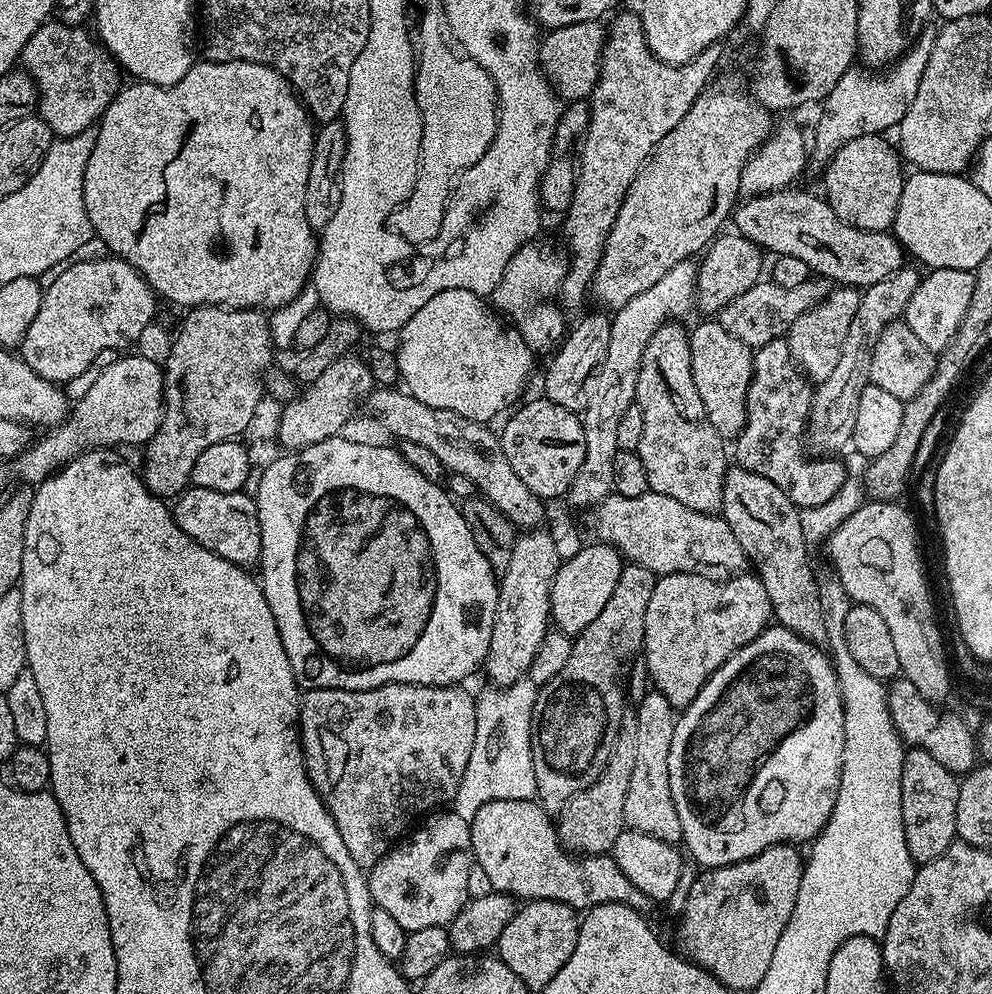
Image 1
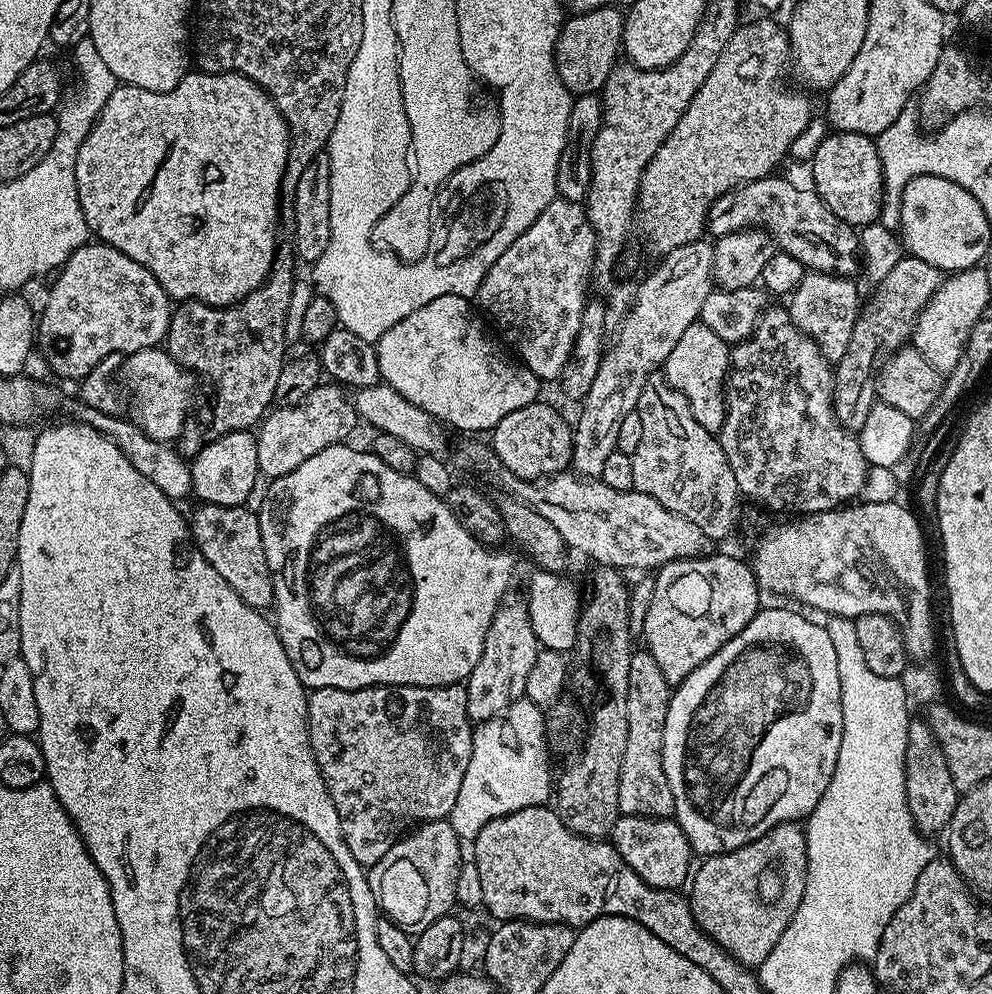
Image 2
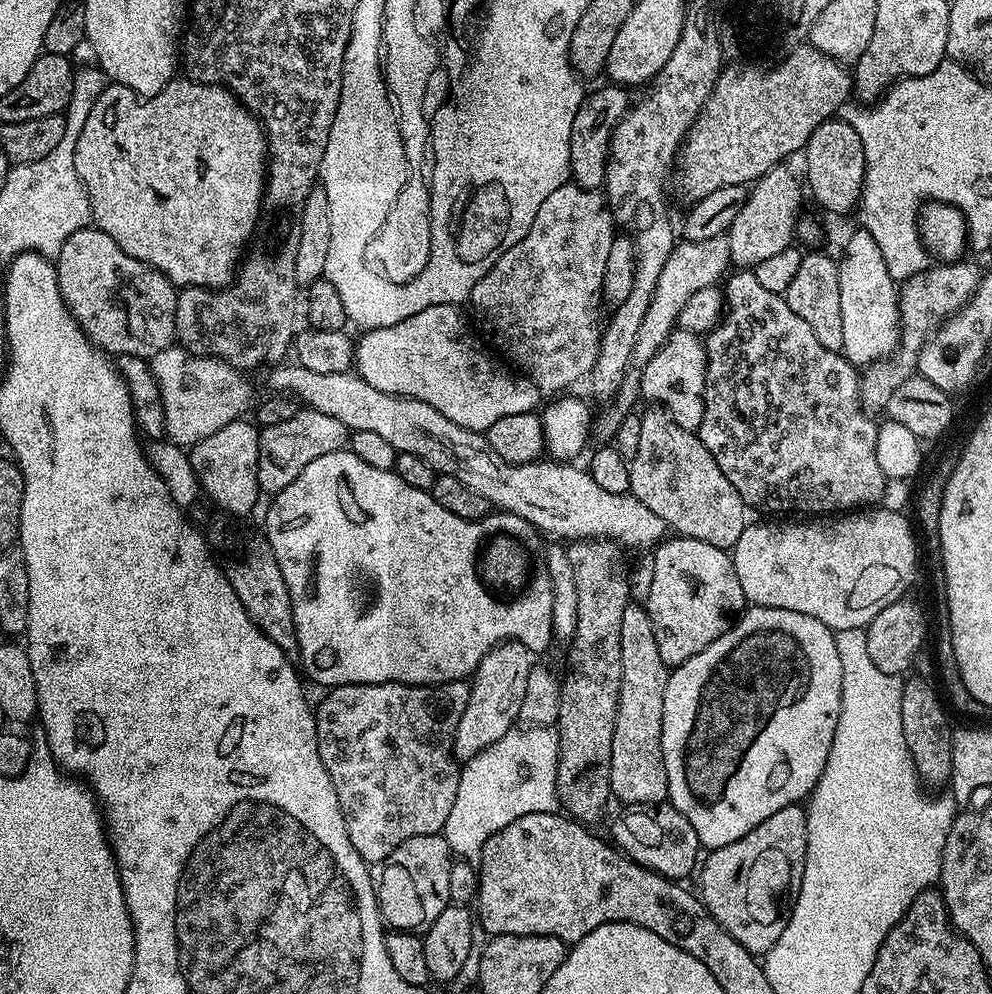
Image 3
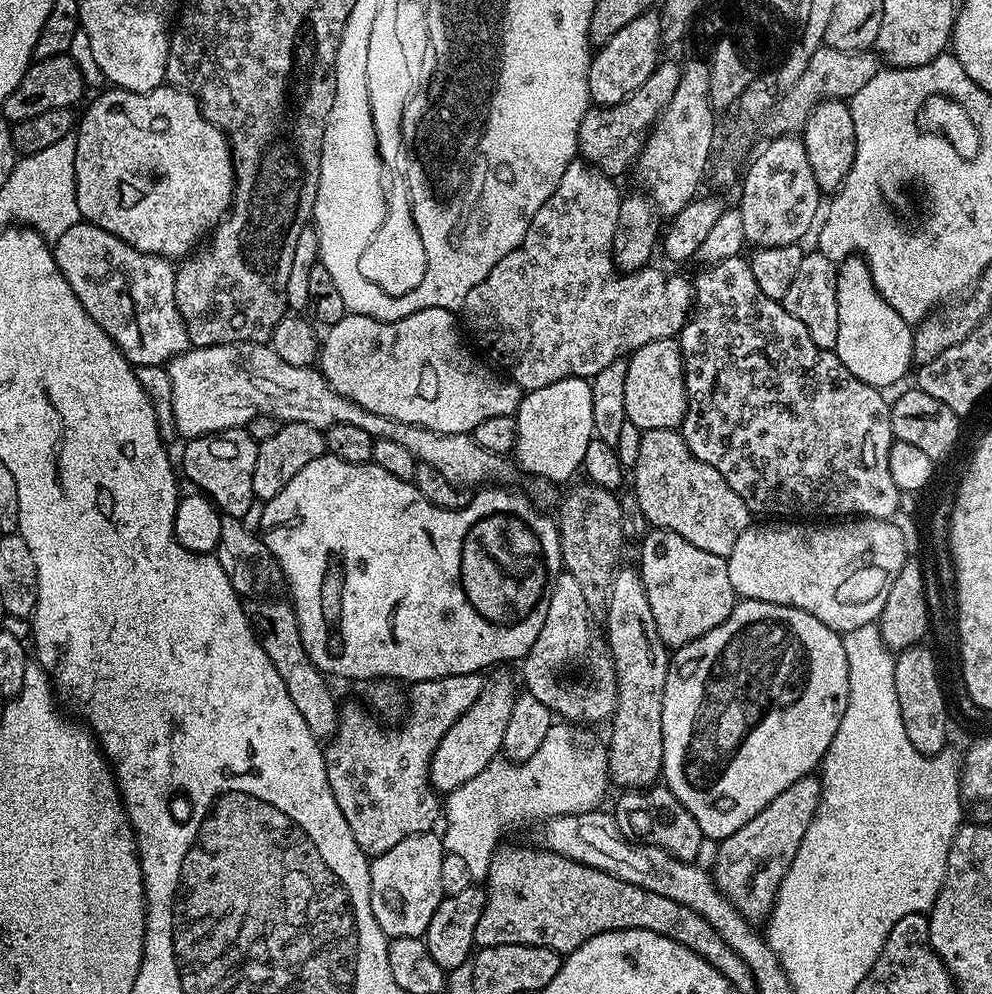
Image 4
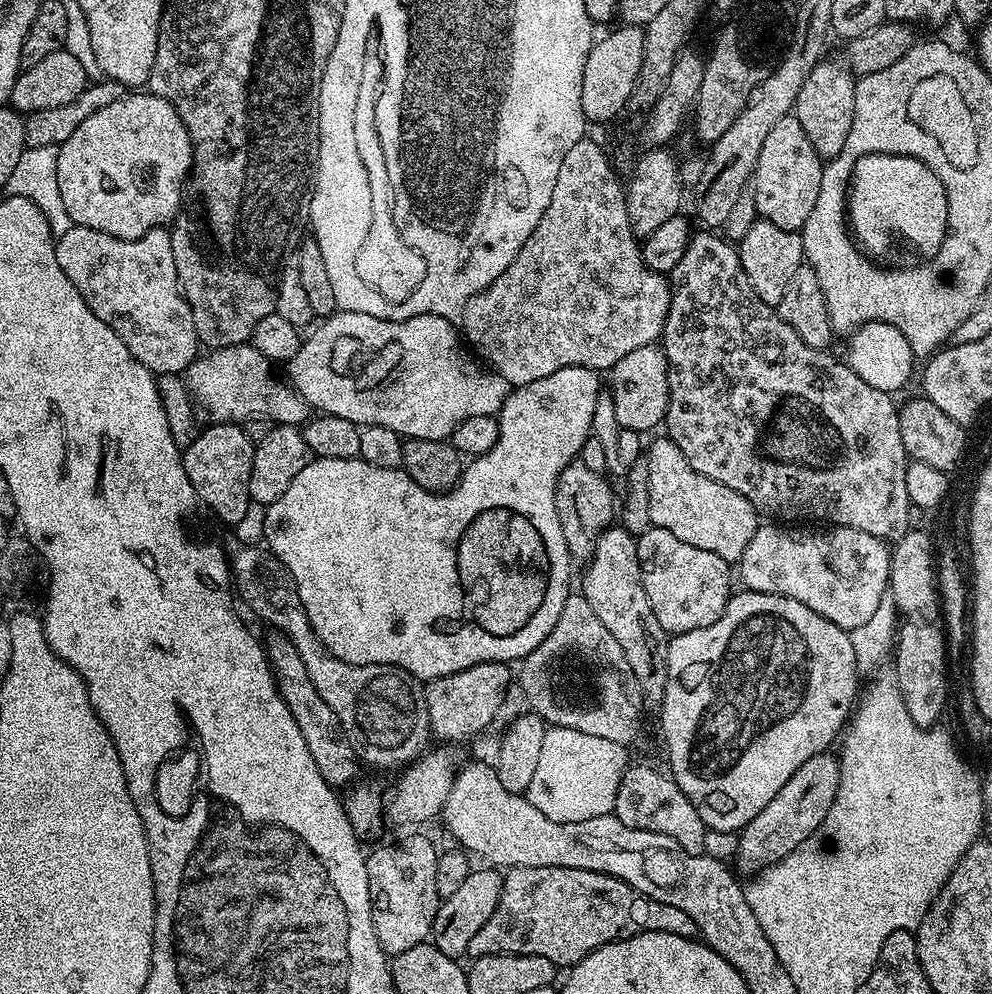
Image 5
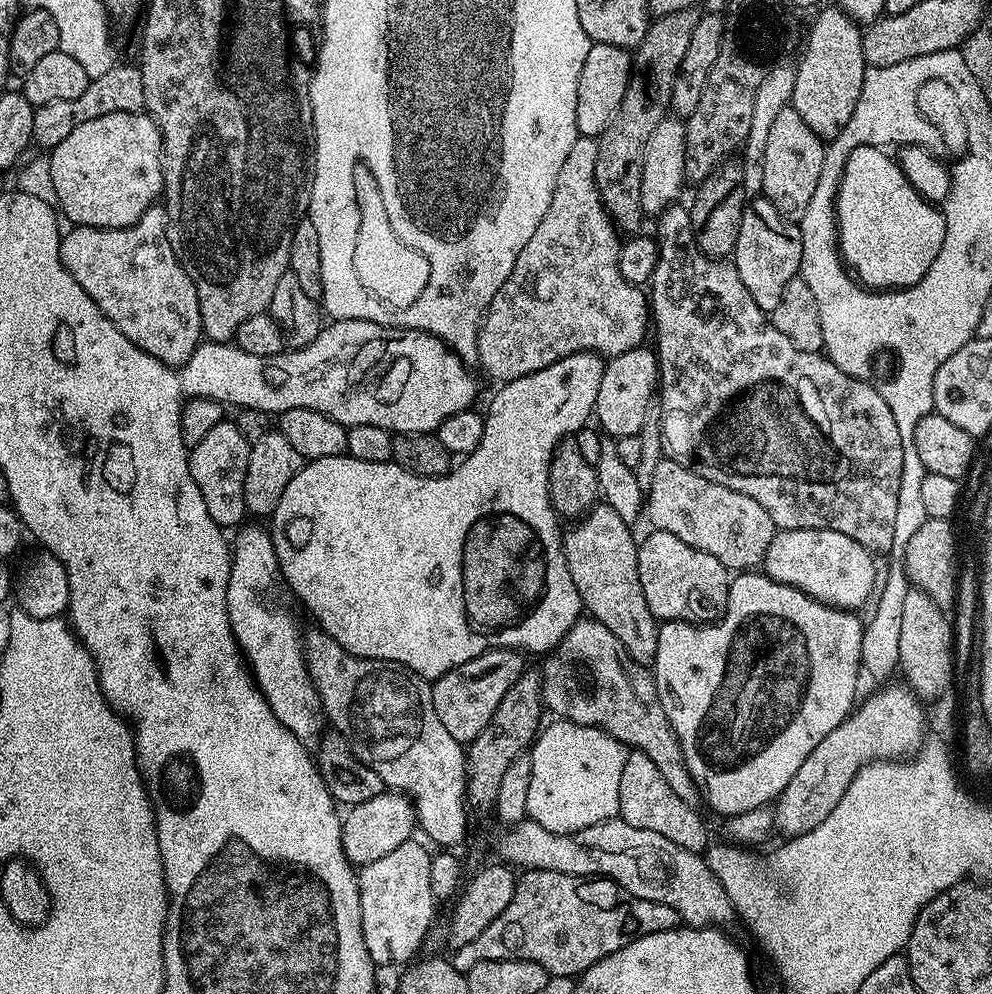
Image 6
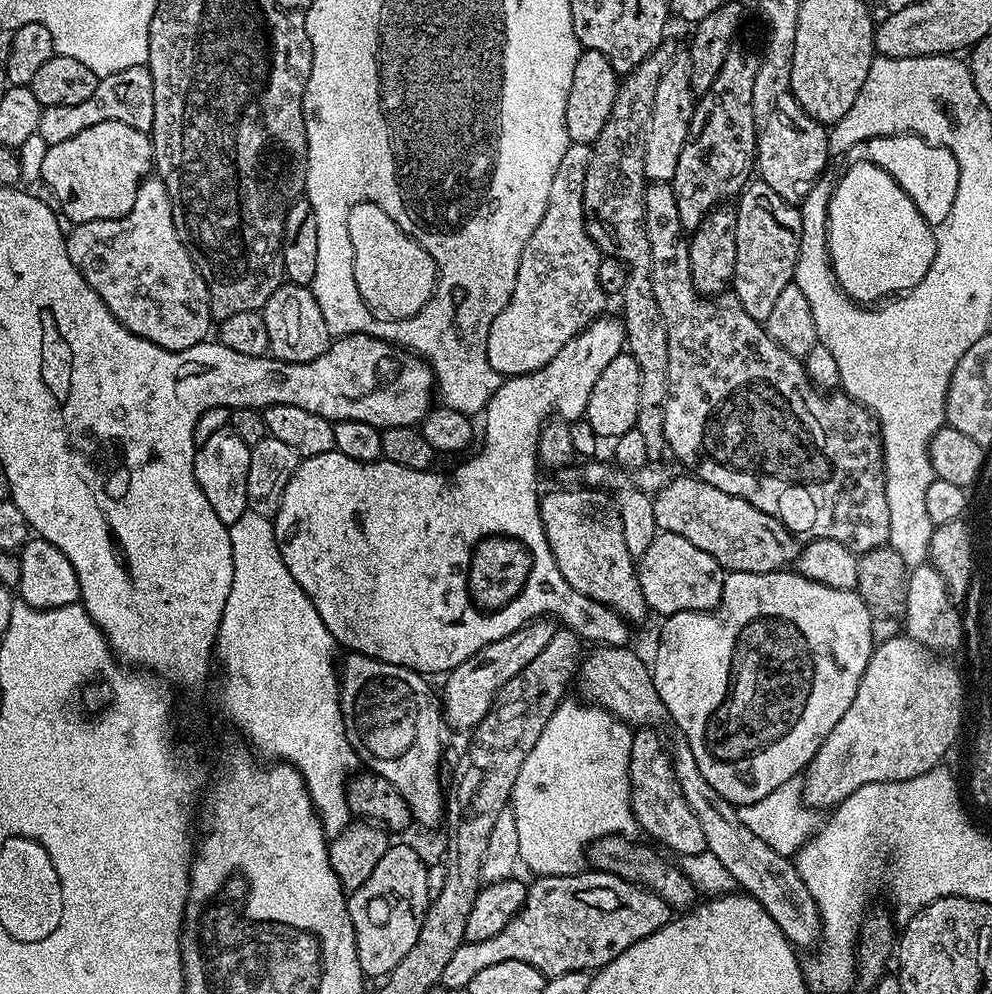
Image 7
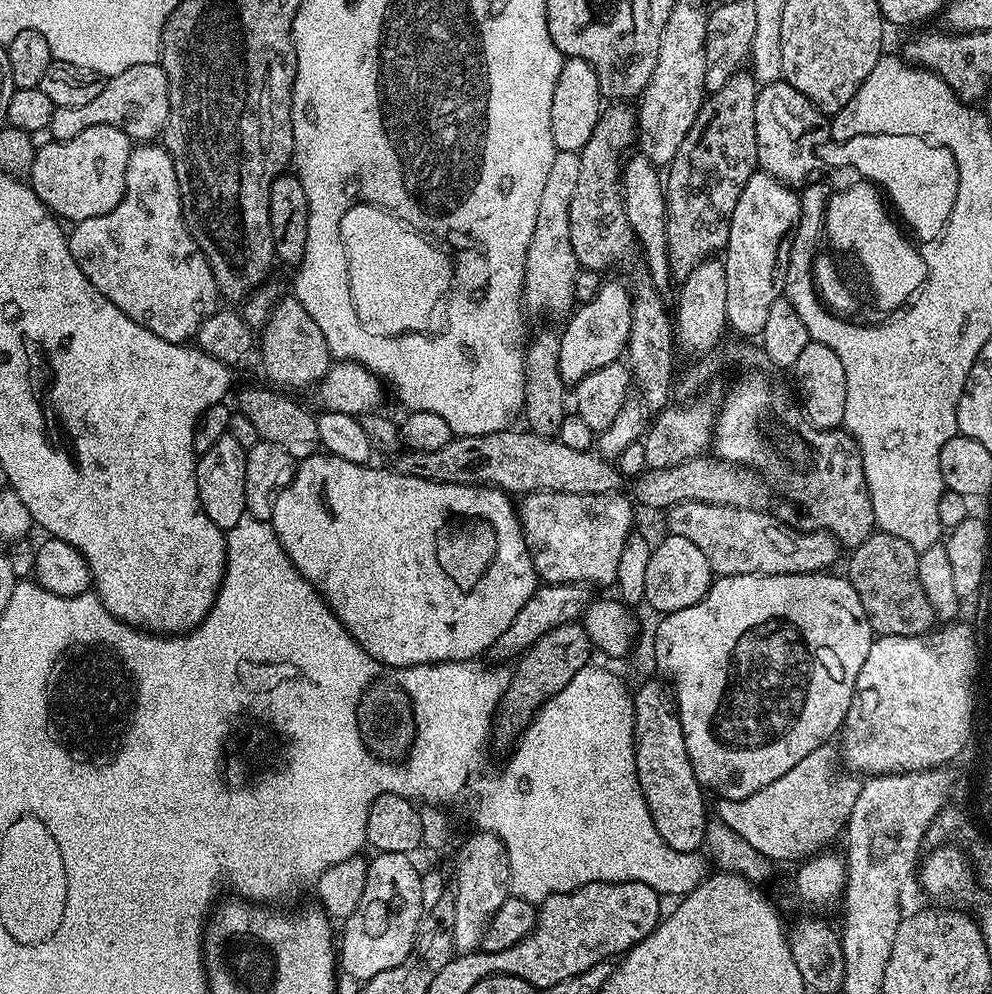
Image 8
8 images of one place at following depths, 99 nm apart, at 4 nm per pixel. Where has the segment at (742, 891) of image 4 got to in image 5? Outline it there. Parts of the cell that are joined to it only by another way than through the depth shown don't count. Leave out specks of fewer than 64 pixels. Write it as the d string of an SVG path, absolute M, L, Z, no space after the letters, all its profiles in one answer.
M823 752L810 758L810 762L802 762L802 766L798 766L798 770L794 770L790 782L786 782L786 786L782 786L782 790L778 790L778 794L774 794L774 798L770 798L770 802L766 802L762 814L758 814L745 828L740 829L738 833L740 841L736 844L737 865L735 864L735 867L741 873L744 871L748 872L747 874L755 874L770 864L777 864L782 858L786 858L786 854L790 854L798 846L802 846L802 842L806 842L806 838L813 836L818 830L818 826L822 826L826 814L830 814L830 806L834 806L834 798L838 794L839 781L840 762L835 755Z

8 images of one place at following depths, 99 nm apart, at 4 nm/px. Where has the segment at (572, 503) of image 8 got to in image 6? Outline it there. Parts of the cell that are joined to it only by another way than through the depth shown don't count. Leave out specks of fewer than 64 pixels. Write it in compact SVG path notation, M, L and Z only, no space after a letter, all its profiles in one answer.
M603 502L597 503L587 516L573 524L576 525L569 532L567 529L563 533L562 543L566 566L580 595L581 605L591 619L602 622L602 626L626 646L626 654L630 654L636 664L655 665L660 624L656 616L650 614L650 606L646 606L642 594L642 582L638 578L637 537L628 533L631 532L630 526Z

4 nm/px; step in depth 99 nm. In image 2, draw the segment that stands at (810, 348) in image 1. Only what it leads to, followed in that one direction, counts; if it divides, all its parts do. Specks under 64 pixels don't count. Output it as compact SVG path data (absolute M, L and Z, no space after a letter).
M805 271L802 282L793 290L786 307L794 326L798 326L818 346L829 362L838 362L850 346L854 326L860 315L862 295L856 290L856 280L837 276L835 272Z

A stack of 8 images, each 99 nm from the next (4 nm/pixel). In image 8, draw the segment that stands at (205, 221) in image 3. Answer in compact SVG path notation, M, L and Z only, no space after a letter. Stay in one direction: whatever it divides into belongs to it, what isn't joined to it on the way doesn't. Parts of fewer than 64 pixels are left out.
M90 126L69 140L41 143L36 150L30 173L30 187L34 195L57 217L79 222L114 210L124 196L126 166L134 141L114 126Z

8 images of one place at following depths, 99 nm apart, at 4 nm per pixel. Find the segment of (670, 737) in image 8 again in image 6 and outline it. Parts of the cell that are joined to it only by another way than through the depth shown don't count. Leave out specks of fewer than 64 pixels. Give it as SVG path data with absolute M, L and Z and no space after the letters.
M629 751L626 766L622 766L622 782L618 785L618 806L619 819L638 830L654 830L654 834L662 834L662 838L670 838L670 842L678 842L678 846L686 850L703 853L710 843L708 828L696 813L697 809L682 802L682 798L670 790L658 766L654 766L646 754Z

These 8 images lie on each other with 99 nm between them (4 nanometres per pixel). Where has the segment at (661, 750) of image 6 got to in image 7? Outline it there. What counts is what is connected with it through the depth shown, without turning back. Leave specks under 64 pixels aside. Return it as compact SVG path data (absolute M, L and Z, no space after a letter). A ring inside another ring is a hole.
M596 646L592 653L585 655L578 665L579 695L585 701L595 702L599 707L607 710L612 716L617 716L629 726L637 729L649 726L660 726L663 720L669 719L666 706L662 698L658 698L658 690L654 690L652 670L649 665L638 658L638 654L631 647L605 648ZM679 734L670 740L670 755L674 774L678 778L678 786L682 786L682 794L686 794L686 802L690 810L694 810L694 818L702 826L702 834L706 834L707 852L714 854L722 866L736 879L737 885L747 895L757 900L778 922L778 930L784 932L789 944L797 950L811 949L821 939L820 911L810 898L810 890L806 890L806 882L798 874L795 863L789 857L778 854L778 850L770 850L754 830L750 830L747 820L740 816L737 805L732 804L706 778L702 778L702 770L698 770L698 762L694 762L694 750Z

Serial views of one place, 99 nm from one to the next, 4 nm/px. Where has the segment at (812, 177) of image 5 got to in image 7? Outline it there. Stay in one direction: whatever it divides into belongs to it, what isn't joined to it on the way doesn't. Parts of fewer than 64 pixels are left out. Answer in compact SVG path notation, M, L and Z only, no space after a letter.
M792 95L778 98L771 114L763 117L756 137L756 168L762 183L781 198L799 202L810 194L813 186L821 183L823 176L820 175L828 159L828 128L810 118Z

